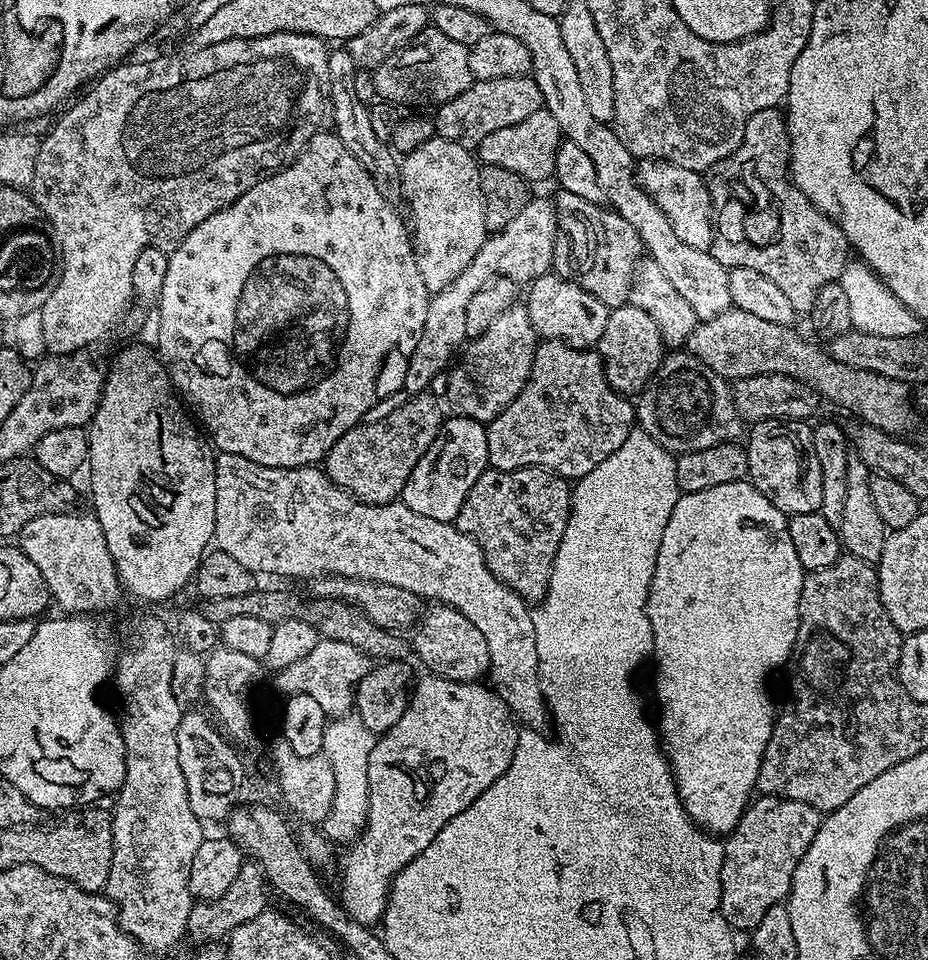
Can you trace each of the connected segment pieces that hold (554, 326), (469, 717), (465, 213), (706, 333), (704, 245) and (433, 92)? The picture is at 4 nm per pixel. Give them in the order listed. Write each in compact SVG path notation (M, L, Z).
M549 270L545 276L539 276L527 285L526 292L528 292L526 307L530 314L530 326L534 326L536 335L541 341L560 340L572 348L591 349L599 345L602 330L606 330L610 310L598 298L582 290L582 286Z
M431 674L425 675L425 677L425 680L417 679L415 681L402 718L398 718L398 722L394 722L392 729L383 733L377 739L374 750L370 750L370 766L368 767L370 794L368 795L366 819L363 821L362 831L359 833L358 839L345 847L348 849L345 850L344 857L340 860L340 876L344 879L344 885L340 888L340 896L338 892L338 903L344 907L348 916L354 918L354 922L359 924L376 926L383 921L384 911L388 905L388 891L392 889L392 879L411 860L418 858L418 854L422 854L422 850L426 850L426 846L430 846L430 842L434 842L434 838L438 838L438 830L442 830L442 826L446 826L446 822L450 822L450 818L462 814L462 810L466 810L466 806L475 802L478 794L490 790L490 786L494 786L494 782L498 782L498 778L502 778L502 774L506 774L506 766L510 766L510 758L514 758L518 724L512 715L512 711L506 706L506 702L502 702L500 695L491 686L484 682L446 680L442 676Z
M438 135L422 142L418 150L407 153L400 160L398 179L402 200L412 207L410 224L414 231L411 237L418 274L422 274L429 294L454 283L462 270L474 262L474 254L482 250L490 235L486 226L484 192L480 189L480 169L477 157L469 149Z
M731 307L718 314L712 320L697 323L690 341L690 352L701 362L723 376L729 382L743 381L751 376L786 375L804 381L817 389L825 401L833 400L840 408L849 408L856 416L864 419L865 425L879 428L881 432L900 434L900 431L912 420L912 408L908 405L909 385L901 380L887 380L882 374L874 374L870 370L858 370L854 366L846 366L832 359L831 355L819 352L812 344L807 344L802 337L786 324L765 322L762 318L754 318L754 314L746 314L742 310Z
M640 160L636 169L636 178L646 194L666 218L670 218L670 226L674 226L674 234L686 242L686 246L694 246L694 250L709 251L714 235L714 213L712 195L708 193L707 179L694 170L686 170L682 166L674 166L668 160Z
M431 26L425 28L418 42L386 58L372 72L377 97L397 106L408 103L439 106L458 98L458 94L474 82L468 50L462 42L454 42L442 34L442 30Z

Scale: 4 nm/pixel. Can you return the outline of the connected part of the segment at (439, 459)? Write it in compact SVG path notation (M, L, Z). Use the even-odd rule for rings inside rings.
M461 419L460 424L452 424L432 439L427 450L418 458L418 466L406 478L402 493L402 503L422 514L422 518L434 518L438 522L453 523L462 510L474 482L489 467L488 430L479 420Z

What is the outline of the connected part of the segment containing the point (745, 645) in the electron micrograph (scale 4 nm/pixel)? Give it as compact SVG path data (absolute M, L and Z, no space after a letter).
M751 483L719 484L701 492L683 493L677 499L660 539L654 574L648 587L647 609L652 627L651 655L654 660L656 656L656 700L660 703L658 735L662 741L662 751L672 766L672 776L676 779L676 789L680 795L682 806L687 810L691 820L705 832L713 834L733 832L738 826L742 814L750 806L750 801L753 799L752 792L757 791L758 770L762 766L762 754L766 750L766 742L770 742L774 719L772 696L768 693L768 675L787 656L789 659L796 647L796 635L800 621L800 595L805 575L806 570L798 562L794 542L790 542L788 520L785 513L778 511L758 489L752 487Z

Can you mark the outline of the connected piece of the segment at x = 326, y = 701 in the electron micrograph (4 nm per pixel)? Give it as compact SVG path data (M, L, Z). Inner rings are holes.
M322 638L318 646L314 646L314 650L306 654L306 658L298 658L298 662L275 673L276 688L284 698L308 694L310 698L314 698L314 702L318 702L318 706L322 706L325 716L329 718L347 716L354 708L358 682L362 682L369 667L369 657L361 648L355 648L341 640Z

